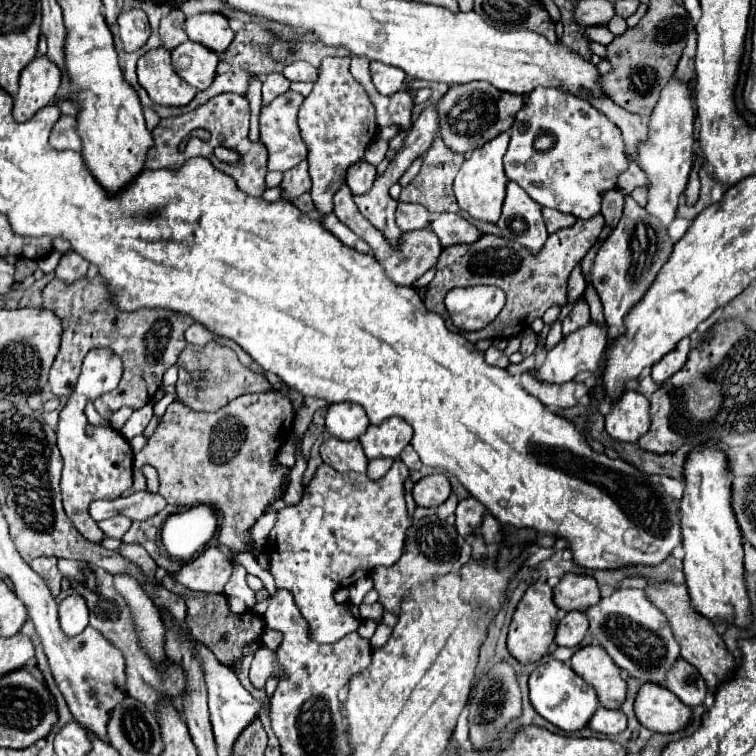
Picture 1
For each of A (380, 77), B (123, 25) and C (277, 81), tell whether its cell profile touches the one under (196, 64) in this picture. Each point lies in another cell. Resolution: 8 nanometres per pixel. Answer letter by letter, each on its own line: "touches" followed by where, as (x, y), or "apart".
A: apart
B: apart
C: apart

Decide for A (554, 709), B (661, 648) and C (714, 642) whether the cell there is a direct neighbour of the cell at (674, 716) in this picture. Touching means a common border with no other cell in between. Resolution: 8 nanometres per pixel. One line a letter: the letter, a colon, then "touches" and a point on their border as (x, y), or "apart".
A: apart
B: touches (652, 681)
C: apart

